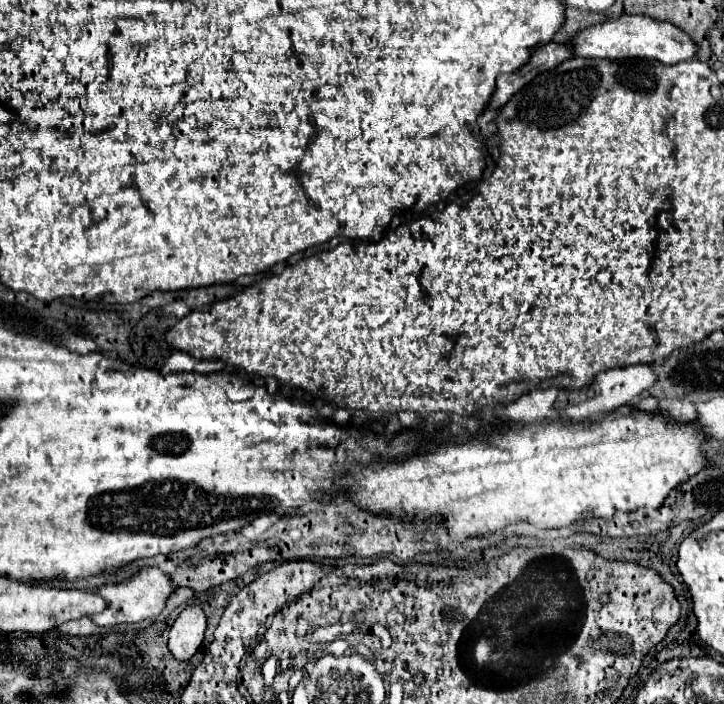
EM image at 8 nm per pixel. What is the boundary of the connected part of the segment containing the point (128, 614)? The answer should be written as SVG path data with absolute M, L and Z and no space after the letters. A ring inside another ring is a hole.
M143 567L131 581L125 581L121 585L105 585L101 587L97 593L109 601L111 605L97 615L91 615L91 619L97 625L121 625L121 623L139 623L143 619L151 619L157 617L167 599L177 591L177 587L173 585L171 577L167 573L163 573L159 567Z

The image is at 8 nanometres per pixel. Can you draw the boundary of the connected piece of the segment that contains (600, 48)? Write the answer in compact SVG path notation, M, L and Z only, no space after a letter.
M621 15L607 23L583 29L573 37L577 57L599 57L599 59L657 59L663 65L675 65L681 61L697 59L699 45L679 27L669 21L657 21L645 15Z

